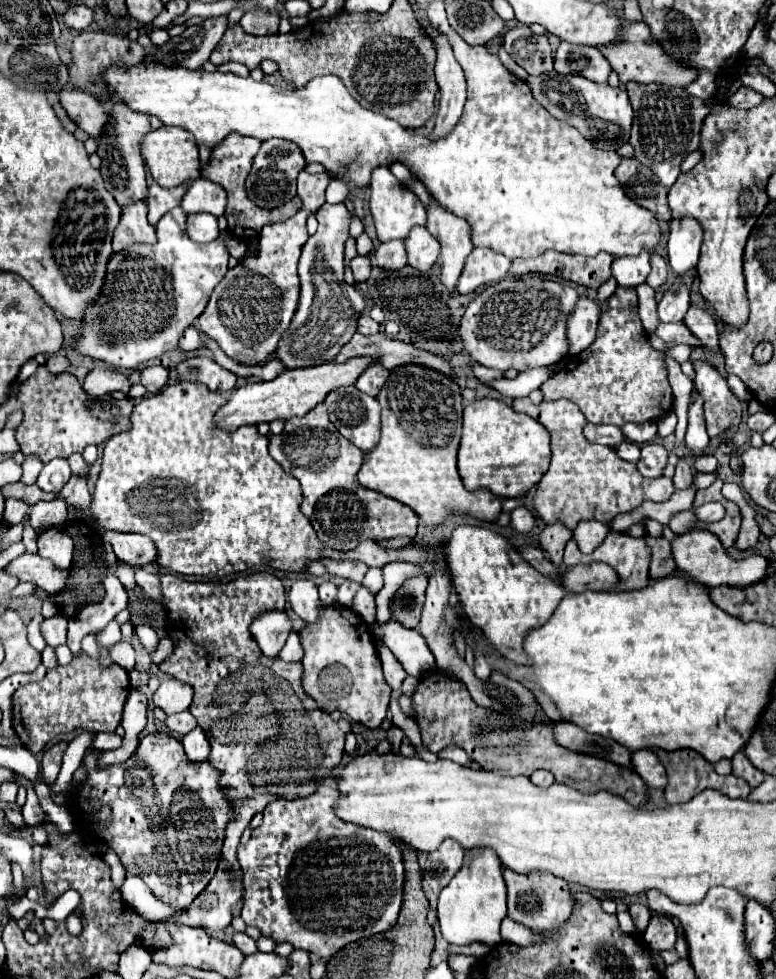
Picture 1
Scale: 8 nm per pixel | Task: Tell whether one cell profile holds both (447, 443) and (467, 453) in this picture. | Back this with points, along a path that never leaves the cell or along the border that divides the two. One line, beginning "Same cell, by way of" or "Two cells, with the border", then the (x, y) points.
Two cells, with the border (464, 405), (462, 435), (457, 453), (458, 472), (464, 486), (468, 490), (476, 491), (478, 488), (487, 488), (501, 499)

